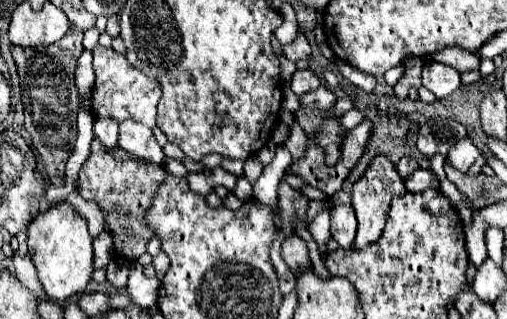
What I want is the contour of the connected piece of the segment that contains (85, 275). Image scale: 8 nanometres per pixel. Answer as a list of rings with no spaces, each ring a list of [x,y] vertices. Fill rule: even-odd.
[[[68,201],[42,211],[28,225],[28,253],[36,265],[38,279],[44,287],[48,299],[64,303],[74,295],[82,295],[94,273],[94,251],[92,237],[88,233],[86,221],[74,211]]]

